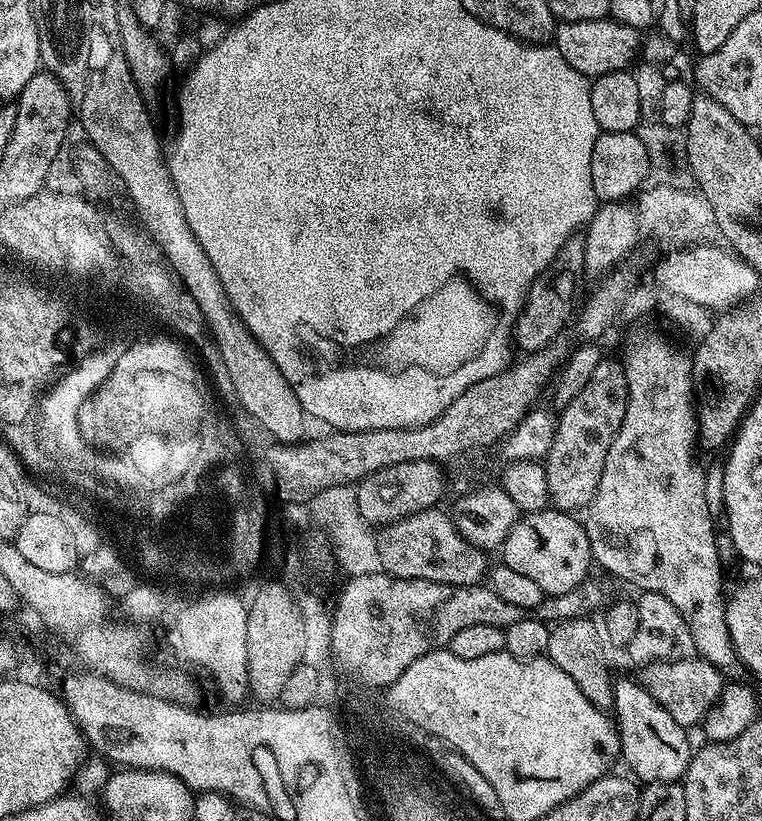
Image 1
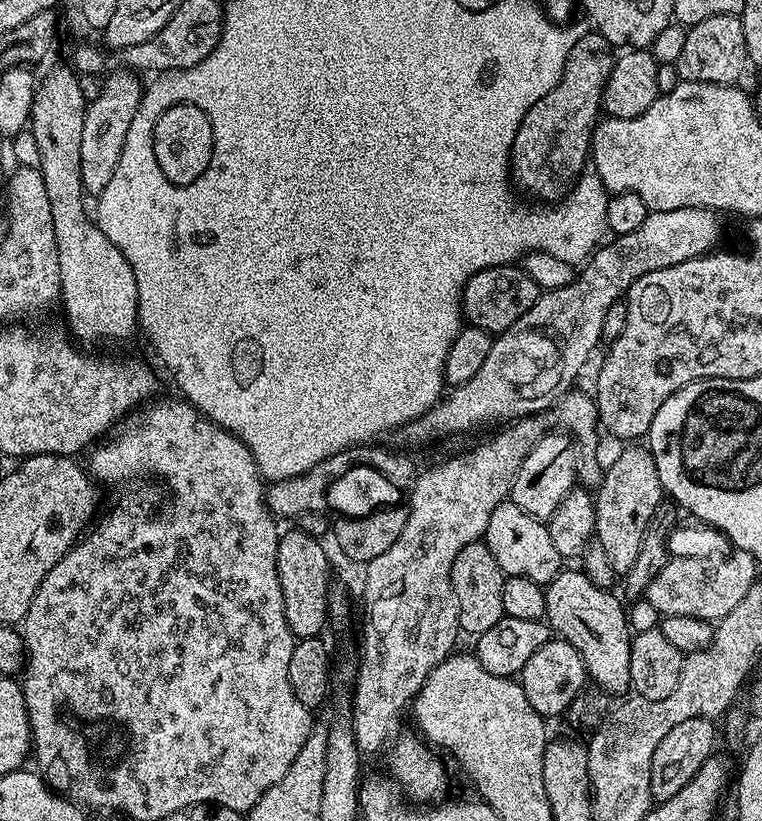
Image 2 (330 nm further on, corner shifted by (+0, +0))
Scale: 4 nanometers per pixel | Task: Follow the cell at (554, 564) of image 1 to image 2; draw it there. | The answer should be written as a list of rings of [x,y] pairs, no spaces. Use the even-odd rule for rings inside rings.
[[[505,502],[492,511],[482,540],[487,544],[490,554],[494,554],[494,562],[498,562],[505,576],[530,578],[547,586],[562,571],[562,557],[550,539],[547,523],[528,516],[526,510],[517,504]]]

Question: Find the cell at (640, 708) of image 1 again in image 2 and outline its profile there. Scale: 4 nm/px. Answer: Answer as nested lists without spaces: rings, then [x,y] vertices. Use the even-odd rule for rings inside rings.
[[[562,570],[547,584],[544,593],[546,594],[547,623],[559,639],[570,642],[570,646],[578,650],[584,663],[587,679],[591,683],[593,680],[596,683],[593,685],[601,692],[615,694],[615,692],[625,691],[624,693],[627,693],[630,688],[630,646],[633,633],[628,627],[628,613],[625,605],[620,605],[619,598],[614,594],[615,591],[590,582],[590,578],[582,570],[576,570],[576,572]]]

